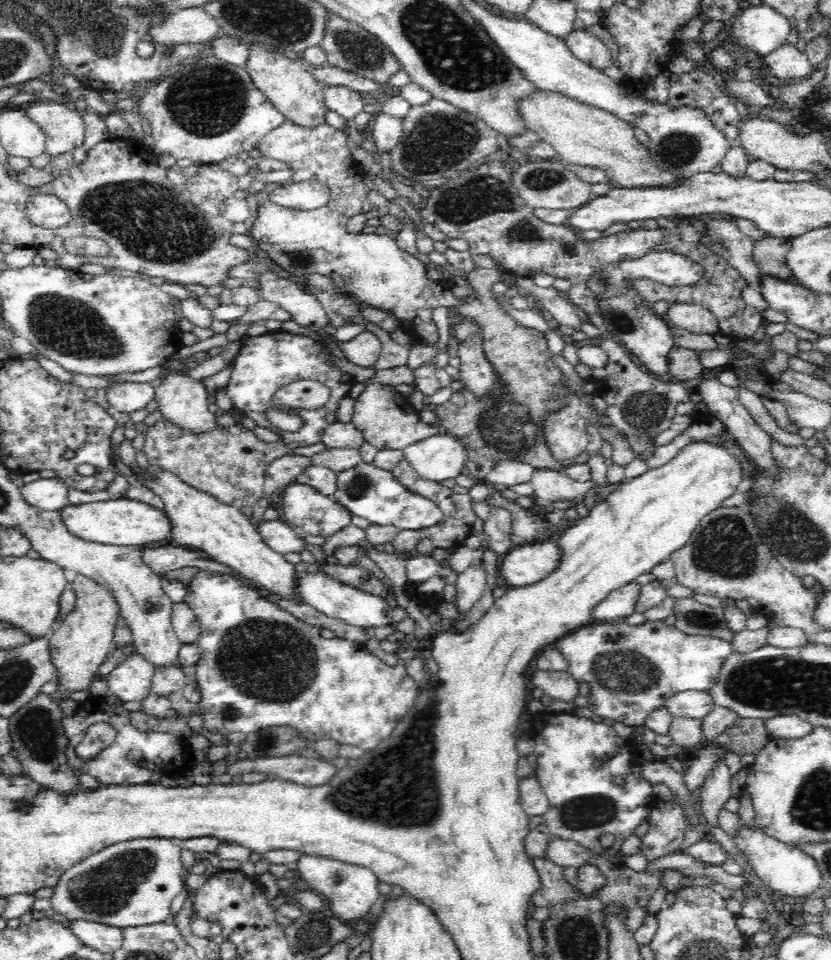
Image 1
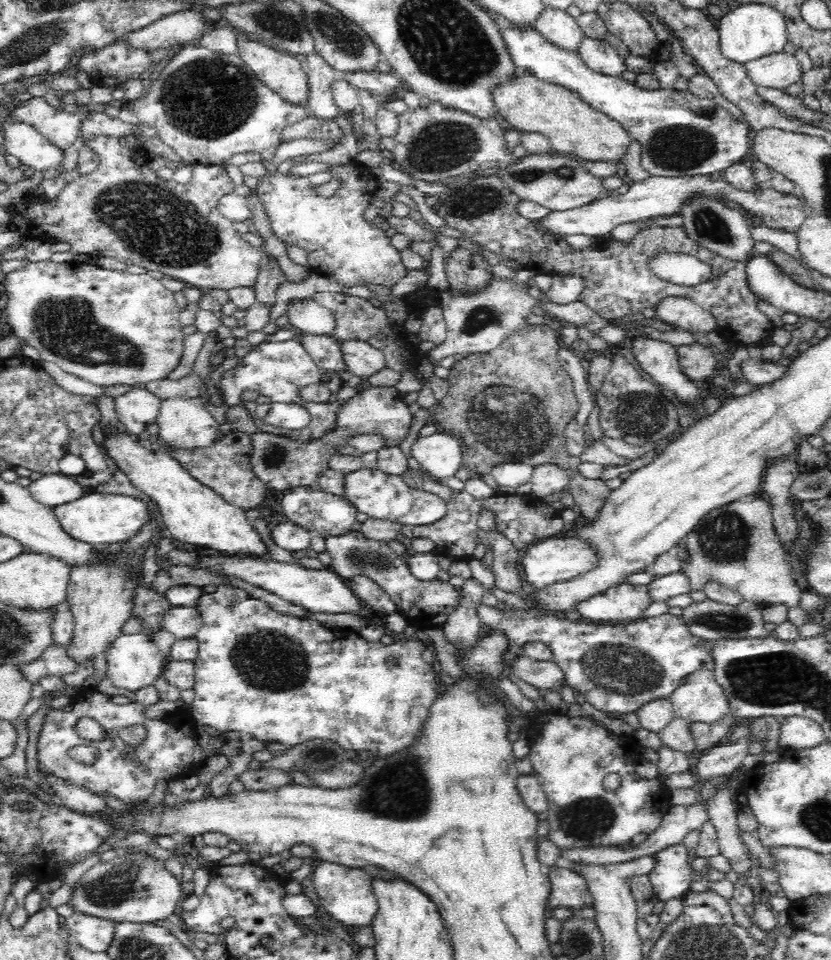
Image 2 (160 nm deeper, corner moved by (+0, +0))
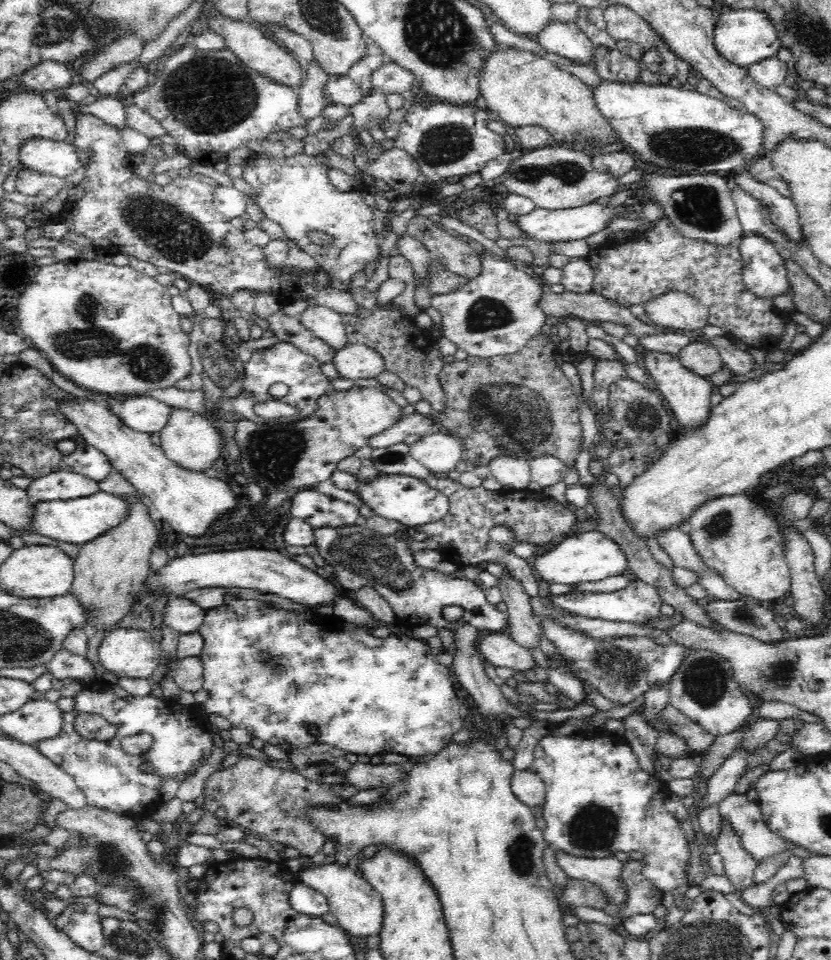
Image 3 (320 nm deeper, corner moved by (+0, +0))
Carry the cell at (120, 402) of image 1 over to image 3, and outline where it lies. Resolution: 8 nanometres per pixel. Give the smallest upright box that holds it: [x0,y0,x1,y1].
[119,395,171,433]

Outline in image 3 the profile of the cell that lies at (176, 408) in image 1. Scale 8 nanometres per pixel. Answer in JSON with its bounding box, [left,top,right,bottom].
[158,407,224,471]

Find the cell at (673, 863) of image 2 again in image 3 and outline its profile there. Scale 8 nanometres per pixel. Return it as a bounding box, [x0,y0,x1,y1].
[530,728,691,892]

